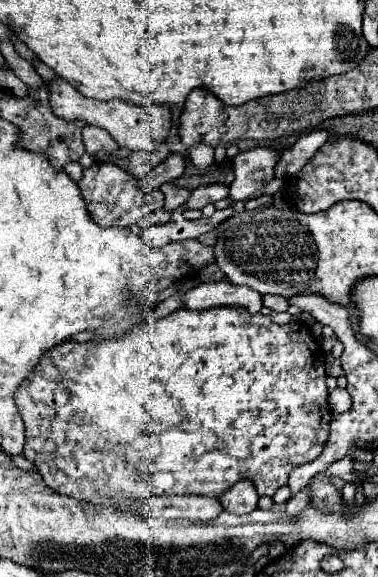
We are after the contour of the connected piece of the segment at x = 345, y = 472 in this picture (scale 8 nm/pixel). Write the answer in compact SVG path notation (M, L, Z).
M344 457L344 459L336 461L336 463L330 463L330 465L326 467L324 475L326 475L326 477L336 475L336 477L340 477L340 479L344 479L344 481L352 481L354 485L360 485L362 481L360 481L358 477L354 477L352 471L354 471L354 467L352 467L352 459L350 459L350 457Z

